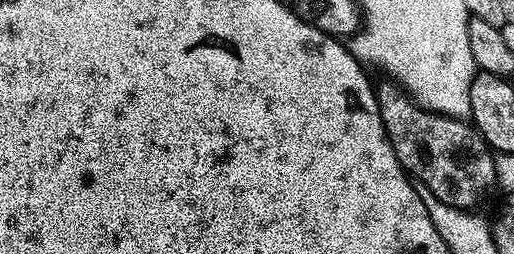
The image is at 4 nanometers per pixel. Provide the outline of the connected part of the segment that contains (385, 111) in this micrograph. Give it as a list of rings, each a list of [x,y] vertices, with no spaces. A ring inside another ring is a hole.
[[[393,80],[384,81],[378,81],[375,86],[379,116],[405,173],[427,184],[443,204],[473,210],[477,198],[494,189],[497,180],[497,160],[484,136],[468,121],[426,110],[404,86]]]

